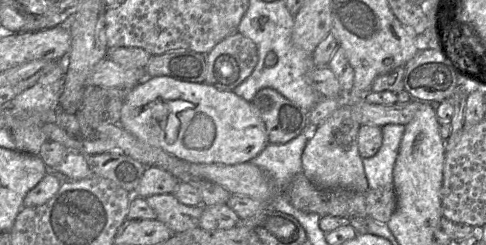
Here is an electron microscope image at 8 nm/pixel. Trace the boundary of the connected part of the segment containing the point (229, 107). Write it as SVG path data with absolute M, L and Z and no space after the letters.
M147 76L133 86L123 102L118 124L138 139L188 163L235 165L250 162L269 144L265 125L251 102L233 91L218 90L206 83L183 82L169 76Z

